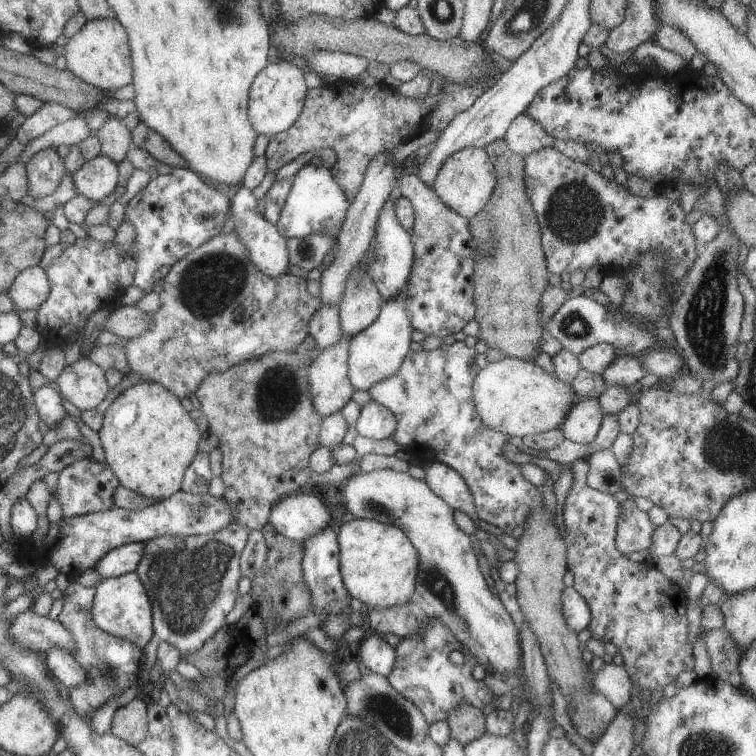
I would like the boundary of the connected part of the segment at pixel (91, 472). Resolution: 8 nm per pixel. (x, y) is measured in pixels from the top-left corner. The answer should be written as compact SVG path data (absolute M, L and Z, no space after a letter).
M90 456L76 460L74 464L70 464L62 472L59 472L58 488L54 490L53 495L60 502L64 517L80 516L112 510L114 508L114 502L112 502L114 490L119 485L119 480L110 467L107 464L100 464Z

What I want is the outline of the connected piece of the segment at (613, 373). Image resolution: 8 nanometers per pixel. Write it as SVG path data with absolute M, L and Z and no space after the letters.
M619 354L619 357L617 356L614 362L601 373L608 386L617 384L627 388L635 386L646 374L648 372L640 366L637 355L626 354Z

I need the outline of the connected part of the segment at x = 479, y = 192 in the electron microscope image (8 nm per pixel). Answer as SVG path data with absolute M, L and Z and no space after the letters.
M466 147L444 160L432 188L448 208L458 212L460 216L471 219L490 202L496 182L497 172L490 155L486 154L483 148Z

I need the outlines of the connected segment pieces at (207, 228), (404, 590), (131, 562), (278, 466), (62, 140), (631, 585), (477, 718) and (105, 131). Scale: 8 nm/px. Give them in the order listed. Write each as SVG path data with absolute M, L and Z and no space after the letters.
M187 167L174 168L172 174L151 177L147 186L125 207L125 218L132 222L137 234L134 284L143 290L144 295L155 291L152 278L155 270L176 264L180 258L222 233L224 223L230 218L230 204L232 202L224 187L204 179Z
M347 517L337 525L340 552L340 570L348 594L365 606L388 608L406 604L416 597L415 584L420 570L418 551L400 528L392 524L380 524L375 520Z
M128 543L105 554L94 566L94 570L105 578L122 576L137 570L140 561L146 557L147 543Z
M310 349L294 352L274 350L258 358L250 358L222 373L209 374L195 392L208 420L210 434L216 434L220 439L220 454L223 454L222 480L226 485L223 497L230 506L231 520L251 531L261 531L269 523L270 506L281 497L307 489L313 473L309 460L314 450L320 447L318 436L324 418L312 404L308 380L312 364L310 352Z
M76 116L54 126L54 128L45 132L42 136L28 142L28 146L26 146L26 150L22 152L21 156L24 156L28 160L33 154L42 149L56 149L61 144L66 144L70 147L80 144L82 140L90 136L90 131L91 129L88 127L86 120L80 116Z
M579 458L572 466L572 488L564 505L564 536L567 544L567 567L573 572L573 587L586 599L592 614L588 630L600 642L612 642L623 656L638 698L646 691L675 684L678 675L694 670L693 646L688 641L689 622L686 591L666 578L649 563L628 560L615 542L621 504L611 494L598 492L587 483L589 462Z
M471 704L456 706L448 714L447 721L451 728L451 738L456 738L463 745L474 742L487 733L485 714Z
M110 116L97 130L96 136L101 142L101 153L112 162L120 164L128 158L128 150L133 144L132 132L119 117Z

